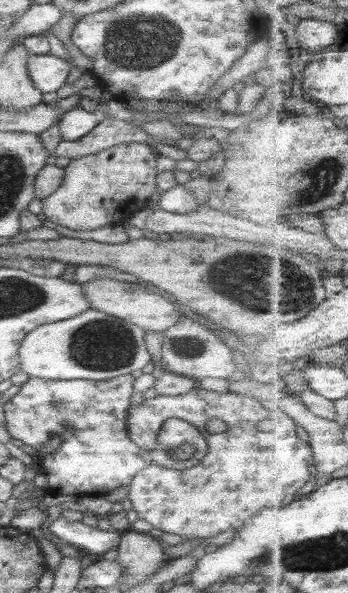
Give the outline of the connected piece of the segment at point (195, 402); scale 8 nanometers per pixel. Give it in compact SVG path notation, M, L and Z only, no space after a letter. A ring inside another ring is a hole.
M200 384L196 388L178 396L158 396L144 399L140 405L131 406L126 415L126 432L129 439L138 448L150 451L156 448L156 434L160 425L166 419L178 419L191 424L206 440L206 454L196 464L196 468L184 468L183 471L172 471L168 468L154 467L148 463L143 471L136 472L135 477L128 484L127 499L130 509L136 513L138 519L148 522L151 528L157 528L165 534L180 536L183 540L208 539L224 530L236 530L242 526L244 520L254 516L262 508L272 506L288 506L296 500L298 490L307 490L313 483L316 462L313 448L309 441L302 442L296 432L290 432L290 444L284 442L286 436L282 434L268 434L256 430L256 422L268 416L268 406L264 403L262 393L243 388L231 393L210 392L204 390ZM220 418L226 424L224 434L210 434L204 429L206 420Z

